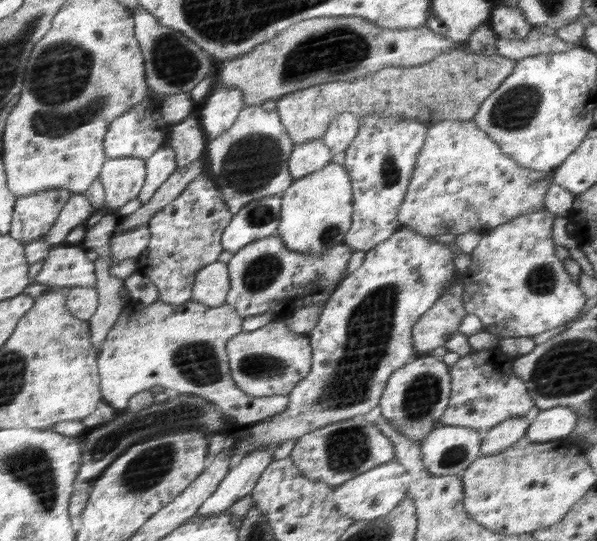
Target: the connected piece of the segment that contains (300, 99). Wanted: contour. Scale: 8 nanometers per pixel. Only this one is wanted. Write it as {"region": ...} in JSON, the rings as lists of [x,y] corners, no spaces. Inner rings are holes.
{"region":[[[462,49],[448,51],[419,66],[388,66],[361,78],[288,93],[276,100],[276,112],[296,146],[322,138],[334,117],[344,112],[356,113],[361,122],[368,113],[382,117],[402,115],[402,119],[416,119],[428,127],[445,120],[472,121],[480,104],[510,76],[516,62],[498,54],[484,56]]]}

